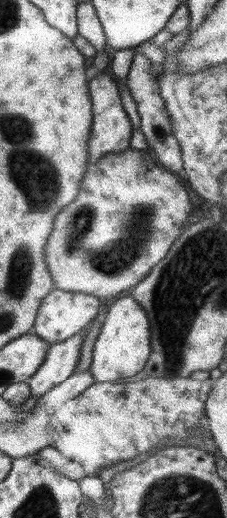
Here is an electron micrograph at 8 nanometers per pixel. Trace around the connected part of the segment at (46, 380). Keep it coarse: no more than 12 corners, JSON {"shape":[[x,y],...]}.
{"shape":[[90,323],[50,344],[27,382],[36,400],[72,376]]}

